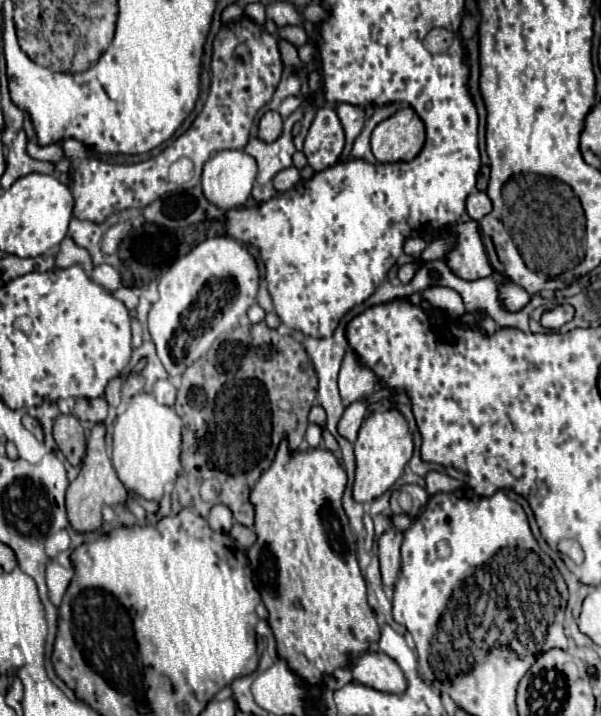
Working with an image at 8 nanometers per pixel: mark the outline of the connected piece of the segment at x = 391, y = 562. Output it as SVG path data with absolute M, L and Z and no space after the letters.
M390 526L380 538L378 538L378 558L380 558L380 570L382 570L382 582L386 588L394 588L394 582L400 572L400 544L402 544L402 532Z

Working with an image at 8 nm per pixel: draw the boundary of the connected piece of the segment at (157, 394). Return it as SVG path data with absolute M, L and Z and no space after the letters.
M160 380L154 384L154 390L152 390L154 398L160 402L160 404L166 404L166 406L174 406L174 400L176 400L176 388L170 380Z

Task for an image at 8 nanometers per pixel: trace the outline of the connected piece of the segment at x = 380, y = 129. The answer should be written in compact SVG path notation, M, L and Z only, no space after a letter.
M408 106L382 120L372 132L372 152L378 162L408 162L424 146L424 122Z

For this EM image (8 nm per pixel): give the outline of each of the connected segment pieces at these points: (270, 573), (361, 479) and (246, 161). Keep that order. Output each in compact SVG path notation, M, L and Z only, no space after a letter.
M282 440L272 466L260 476L250 498L258 534L256 544L248 550L254 582L268 608L268 624L276 636L278 656L288 662L308 688L320 688L322 676L330 676L336 668L350 668L352 660L380 638L380 626L368 606L366 582L358 568L356 540L342 510L344 488L346 470L334 452L326 448L292 452L288 440Z
M384 410L384 412L372 412L360 426L358 438L354 442L354 454L356 454L356 480L352 488L352 498L356 502L372 502L374 498L382 496L404 472L406 464L412 458L412 434L408 430L406 418L396 410Z
M220 150L202 168L202 192L214 206L222 210L244 206L250 198L250 190L256 180L256 160L244 150Z

